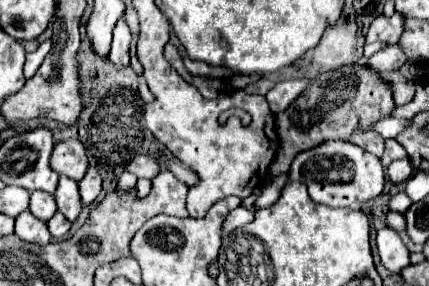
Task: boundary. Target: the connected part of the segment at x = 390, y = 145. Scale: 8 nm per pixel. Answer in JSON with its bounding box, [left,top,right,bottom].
[382,140,406,168]

